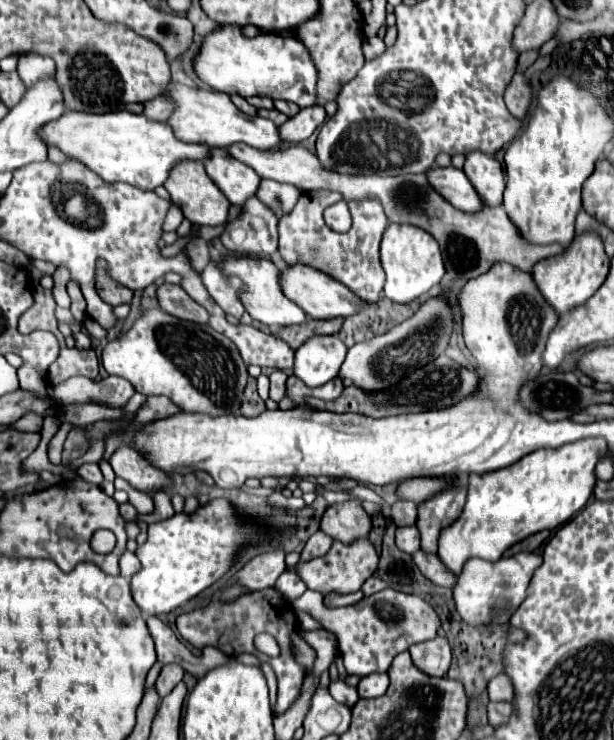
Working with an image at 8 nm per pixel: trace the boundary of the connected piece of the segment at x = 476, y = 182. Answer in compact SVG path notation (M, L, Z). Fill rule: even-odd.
M472 151L466 155L464 173L478 193L482 193L482 201L486 205L500 205L504 193L504 171L502 165L482 151Z

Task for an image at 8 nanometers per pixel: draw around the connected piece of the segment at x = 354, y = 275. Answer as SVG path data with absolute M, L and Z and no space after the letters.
M318 189L312 195L302 195L296 207L280 217L278 231L280 243L278 253L286 265L308 265L318 269L332 279L344 283L350 291L358 293L366 303L374 303L380 299L384 287L384 273L378 257L378 247L384 229L388 227L388 217L378 203L378 199L362 199L362 201L348 201L352 213L352 227L348 233L336 233L324 223L324 209L342 201L342 193L330 189Z

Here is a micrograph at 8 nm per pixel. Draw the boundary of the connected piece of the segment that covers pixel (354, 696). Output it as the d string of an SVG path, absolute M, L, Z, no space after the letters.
M338 679L338 681L330 681L330 695L334 697L334 699L338 699L340 703L344 703L344 705L354 705L360 697L358 697L358 693L356 693L356 687L352 687L352 685L348 685L348 683L344 683L342 679Z

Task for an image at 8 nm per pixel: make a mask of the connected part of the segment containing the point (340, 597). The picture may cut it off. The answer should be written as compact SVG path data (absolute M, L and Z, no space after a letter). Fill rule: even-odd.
M356 591L356 593L328 593L328 595L324 595L324 603L328 605L328 607L340 607L340 605L348 605L348 603L356 603L356 601L360 601L364 595L360 593L360 591Z

